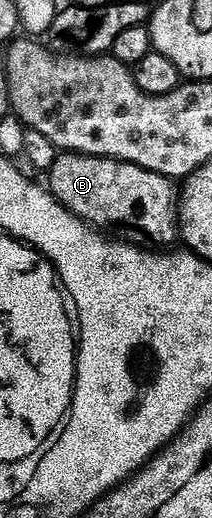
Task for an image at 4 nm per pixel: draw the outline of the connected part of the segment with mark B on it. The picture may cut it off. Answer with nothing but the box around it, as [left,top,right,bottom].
[48,153,179,243]

